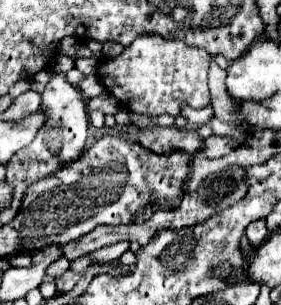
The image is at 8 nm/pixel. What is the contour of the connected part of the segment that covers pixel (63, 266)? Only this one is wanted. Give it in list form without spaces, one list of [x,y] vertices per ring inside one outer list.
[[[60,257],[58,260],[49,265],[46,273],[50,277],[57,278],[70,268],[70,264],[71,263],[66,258]]]

